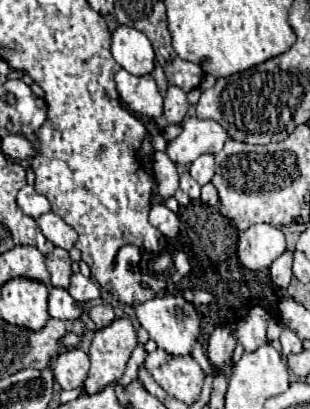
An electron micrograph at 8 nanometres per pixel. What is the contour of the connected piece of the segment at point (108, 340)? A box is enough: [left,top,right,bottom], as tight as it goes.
[85,317,137,393]

